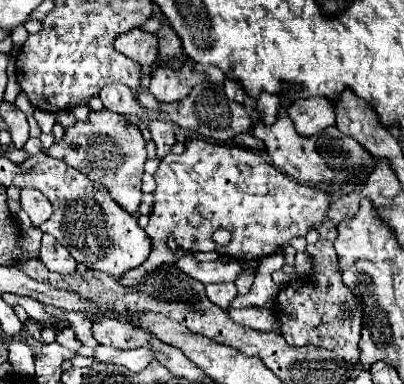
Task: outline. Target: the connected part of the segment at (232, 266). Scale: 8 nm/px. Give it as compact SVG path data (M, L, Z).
M182 257L176 261L178 269L182 269L186 275L202 281L202 283L226 283L236 281L236 277L242 273L242 263L238 261L210 261L210 263L198 263L192 257Z

